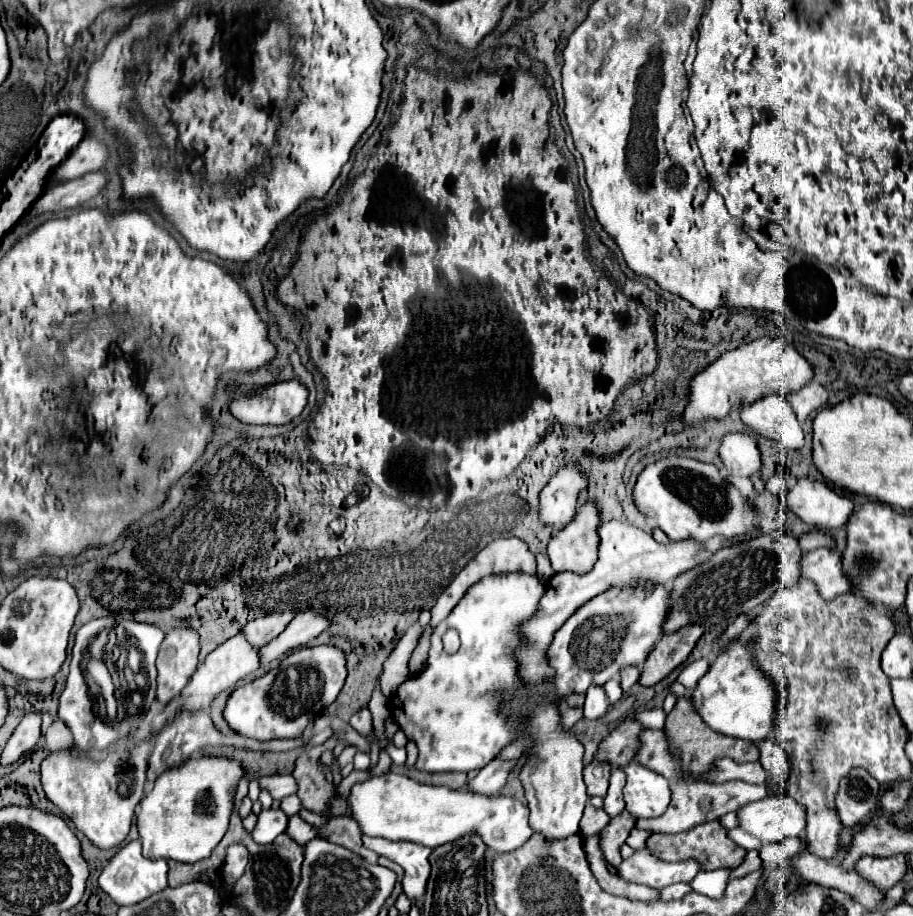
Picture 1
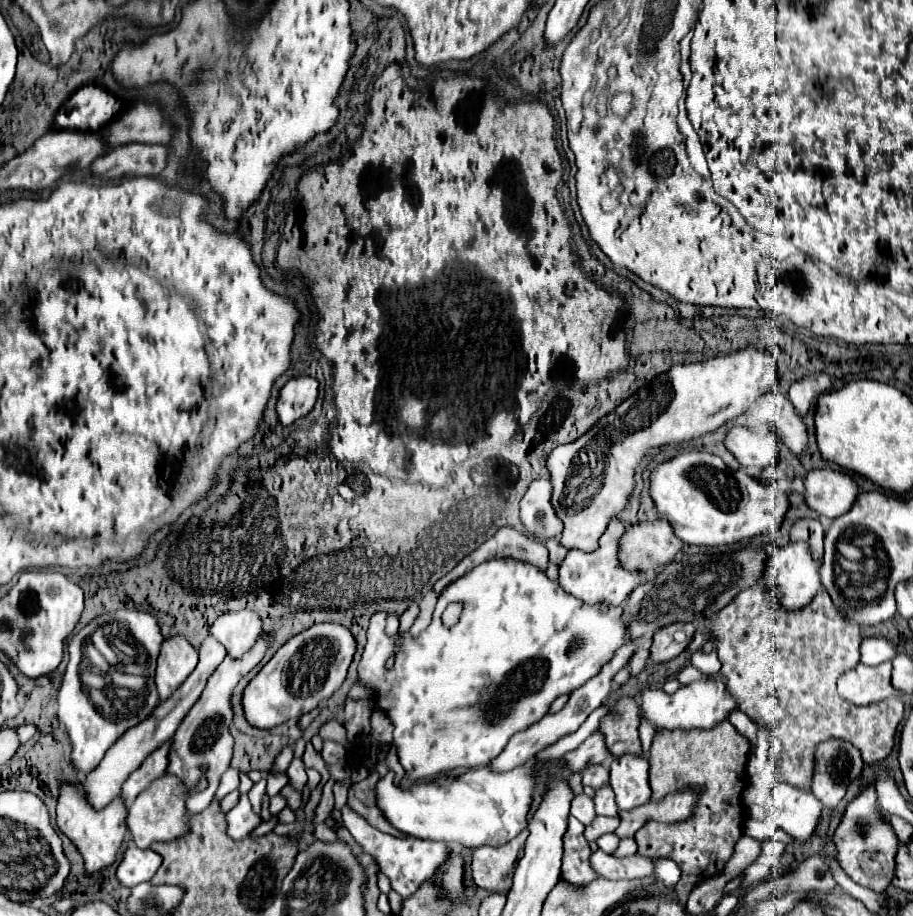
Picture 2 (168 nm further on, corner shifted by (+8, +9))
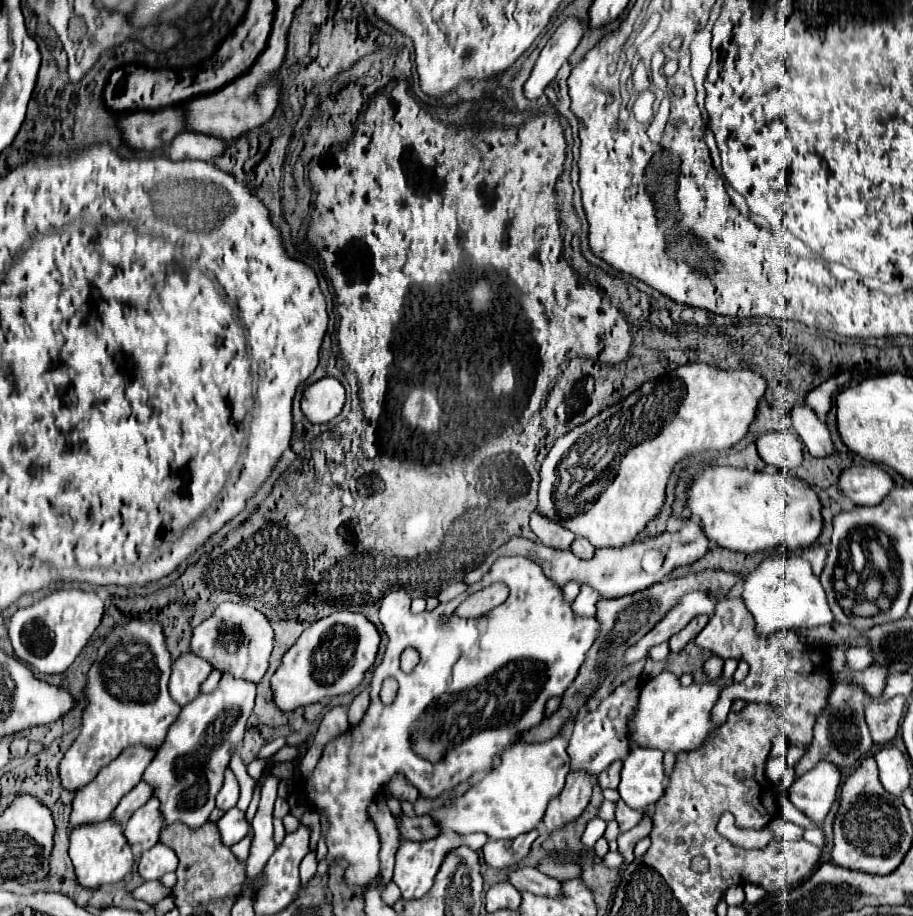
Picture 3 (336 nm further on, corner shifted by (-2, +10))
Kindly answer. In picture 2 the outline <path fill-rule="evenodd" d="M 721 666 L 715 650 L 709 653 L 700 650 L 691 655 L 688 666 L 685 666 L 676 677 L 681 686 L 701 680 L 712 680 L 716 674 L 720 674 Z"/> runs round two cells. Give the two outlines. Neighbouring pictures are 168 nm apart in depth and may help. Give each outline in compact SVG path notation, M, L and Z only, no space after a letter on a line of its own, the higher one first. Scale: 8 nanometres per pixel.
M702 650L693 653L689 664L697 668L699 672L706 673L712 677L716 676L716 674L720 674L722 666L715 650L709 653L705 653Z
M688 664L676 676L682 685L694 683L701 680L712 680L712 676L699 672L693 665Z

